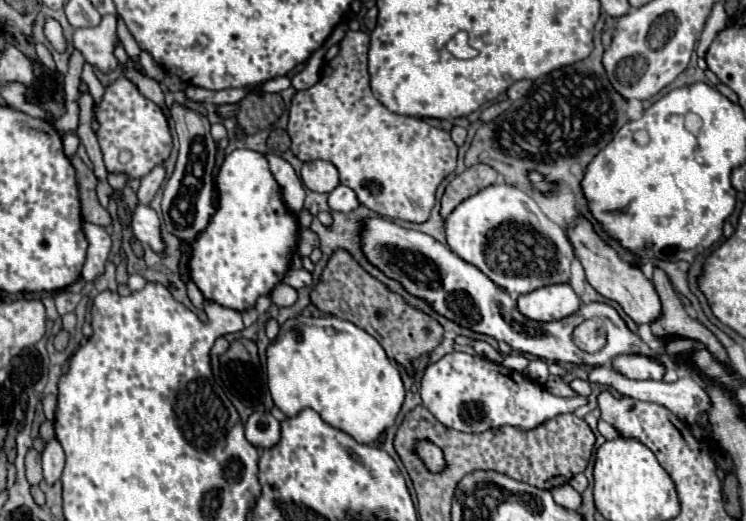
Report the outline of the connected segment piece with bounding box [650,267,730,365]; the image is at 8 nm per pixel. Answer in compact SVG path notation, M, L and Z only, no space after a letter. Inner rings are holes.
M654 267L652 283L662 301L662 315L650 323L652 333L656 337L664 337L668 333L680 333L682 337L696 337L696 341L704 341L704 345L708 345L708 349L712 349L712 353L718 361L724 361L730 365L720 341L702 323L698 323L684 311L684 305L680 303L678 295L674 293L674 289L668 281L668 275L662 269Z

